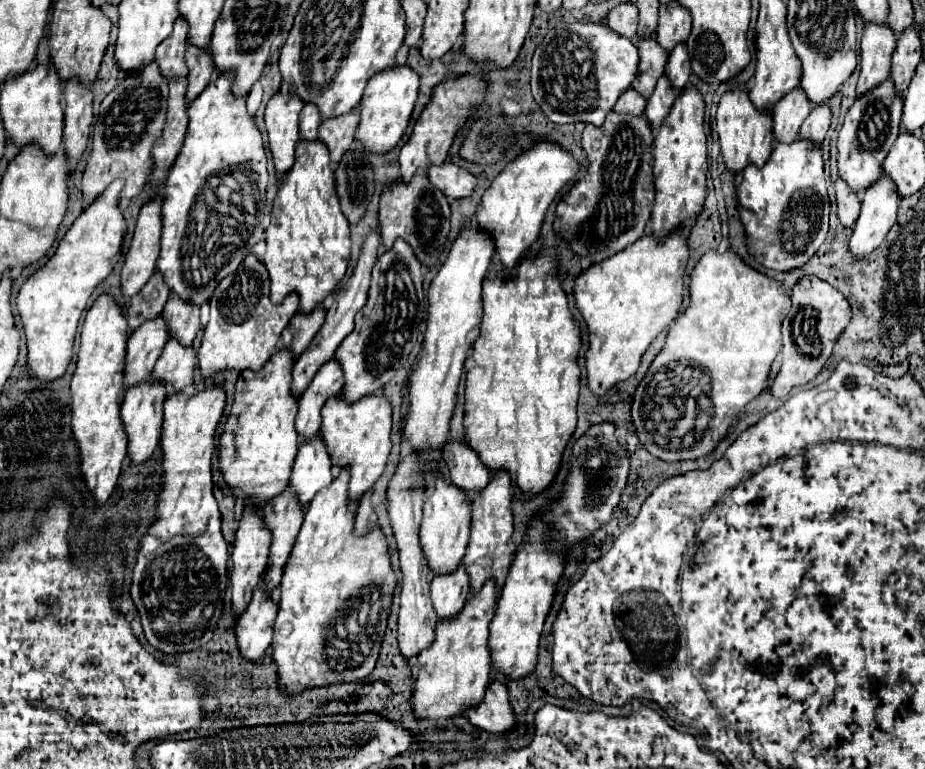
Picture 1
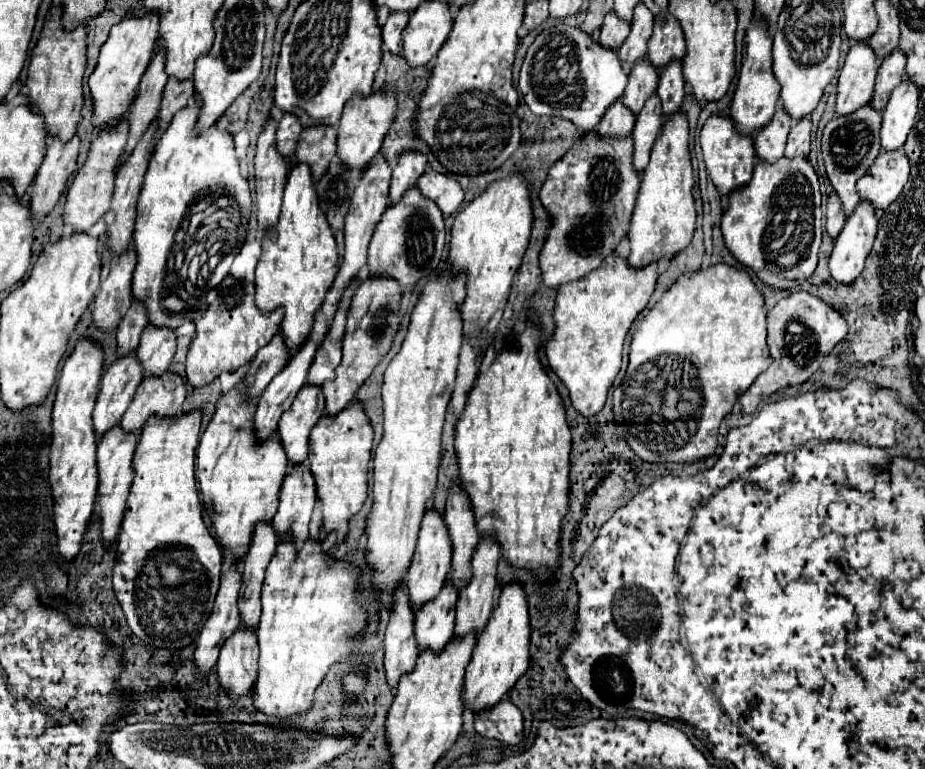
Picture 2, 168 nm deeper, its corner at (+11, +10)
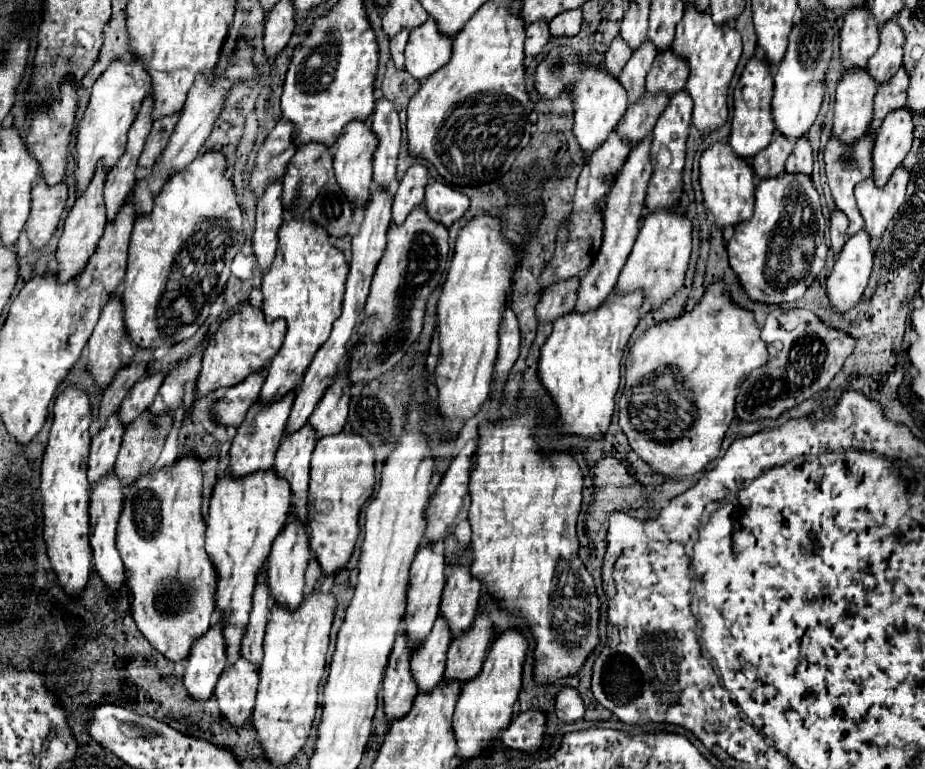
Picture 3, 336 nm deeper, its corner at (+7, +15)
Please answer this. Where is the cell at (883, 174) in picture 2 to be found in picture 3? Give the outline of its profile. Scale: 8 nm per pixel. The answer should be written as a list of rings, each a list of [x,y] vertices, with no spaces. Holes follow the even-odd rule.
[[[899,166],[891,174],[885,186],[877,186],[873,178],[863,180],[855,188],[855,198],[865,220],[865,230],[873,240],[881,238],[889,220],[897,214],[899,206],[905,202],[905,190],[909,182],[909,172]]]

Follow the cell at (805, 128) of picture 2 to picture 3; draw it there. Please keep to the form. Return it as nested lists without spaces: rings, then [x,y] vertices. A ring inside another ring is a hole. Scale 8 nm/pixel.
[[[801,136],[795,140],[795,148],[791,152],[791,156],[787,158],[787,172],[803,172],[803,174],[811,174],[813,168],[813,150],[809,144],[807,136]]]

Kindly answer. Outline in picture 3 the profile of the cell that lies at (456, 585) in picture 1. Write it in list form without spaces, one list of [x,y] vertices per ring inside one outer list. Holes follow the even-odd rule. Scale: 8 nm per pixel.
[[[439,616],[429,636],[417,646],[411,656],[411,672],[417,680],[419,692],[429,692],[443,680],[447,650],[451,644],[451,632],[445,616]]]

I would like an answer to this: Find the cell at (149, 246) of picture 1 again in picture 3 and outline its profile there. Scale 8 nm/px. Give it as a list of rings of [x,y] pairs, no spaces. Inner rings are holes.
[[[113,294],[107,304],[103,306],[101,310],[101,316],[97,320],[97,326],[87,342],[87,348],[89,348],[89,362],[87,362],[87,368],[91,370],[95,382],[99,384],[99,388],[107,388],[117,372],[117,368],[125,366],[131,356],[133,356],[133,346],[131,346],[131,340],[129,340],[129,332],[125,328],[125,318],[123,318],[123,304],[121,304],[121,298],[119,294]]]

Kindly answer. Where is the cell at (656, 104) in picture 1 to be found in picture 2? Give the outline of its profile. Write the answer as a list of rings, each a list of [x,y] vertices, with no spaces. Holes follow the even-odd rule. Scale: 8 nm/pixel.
[[[657,95],[649,97],[641,113],[637,115],[635,129],[633,129],[633,169],[641,173],[647,163],[649,155],[653,149],[653,143],[663,127],[663,111],[661,111],[661,101]]]

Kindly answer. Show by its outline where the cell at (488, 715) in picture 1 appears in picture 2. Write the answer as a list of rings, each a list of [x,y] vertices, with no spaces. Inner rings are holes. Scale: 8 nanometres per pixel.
[[[503,699],[493,709],[475,715],[475,731],[487,739],[517,745],[523,739],[523,715],[509,699]]]

